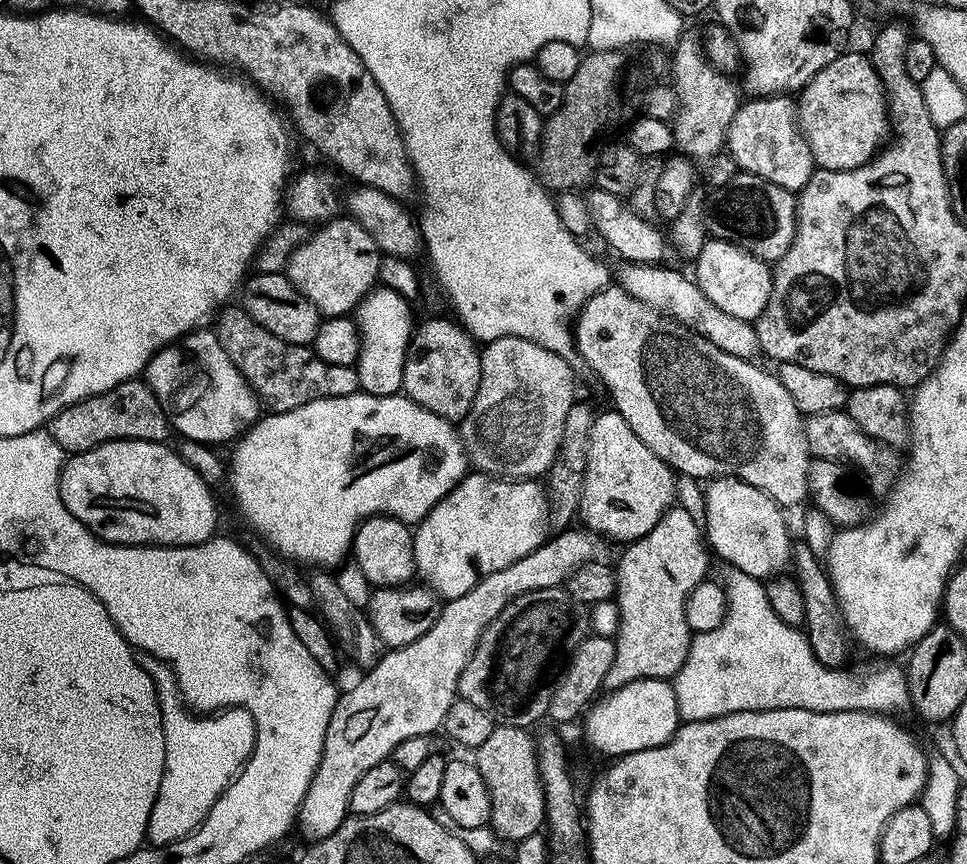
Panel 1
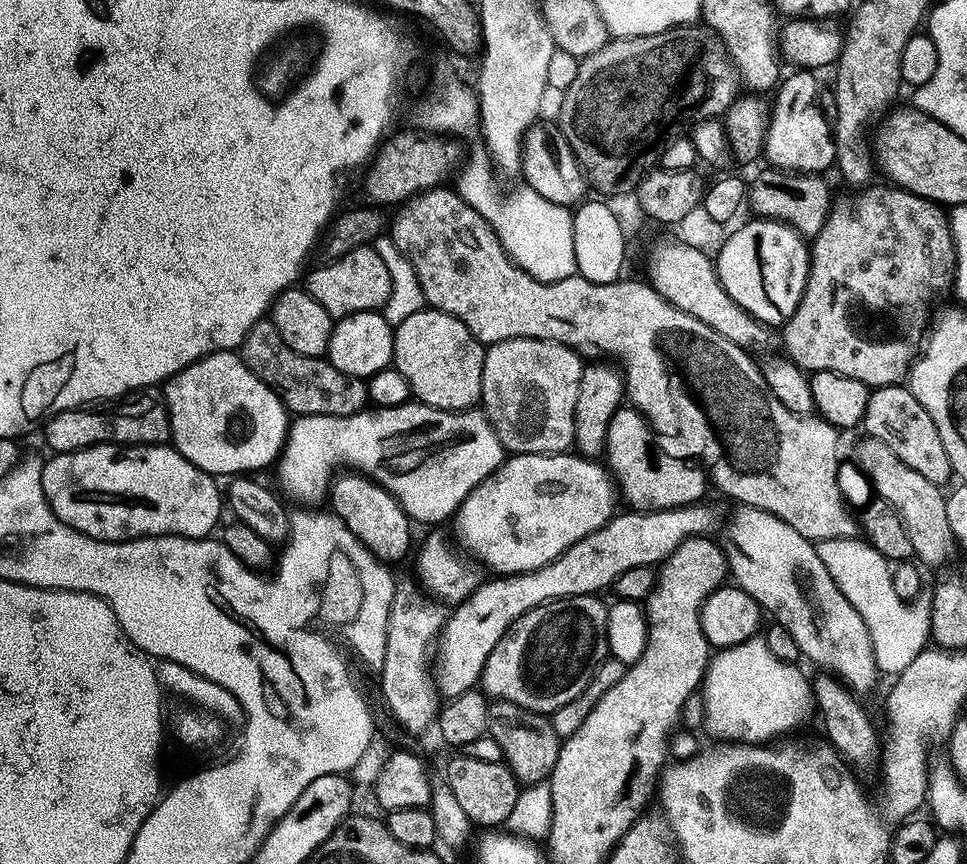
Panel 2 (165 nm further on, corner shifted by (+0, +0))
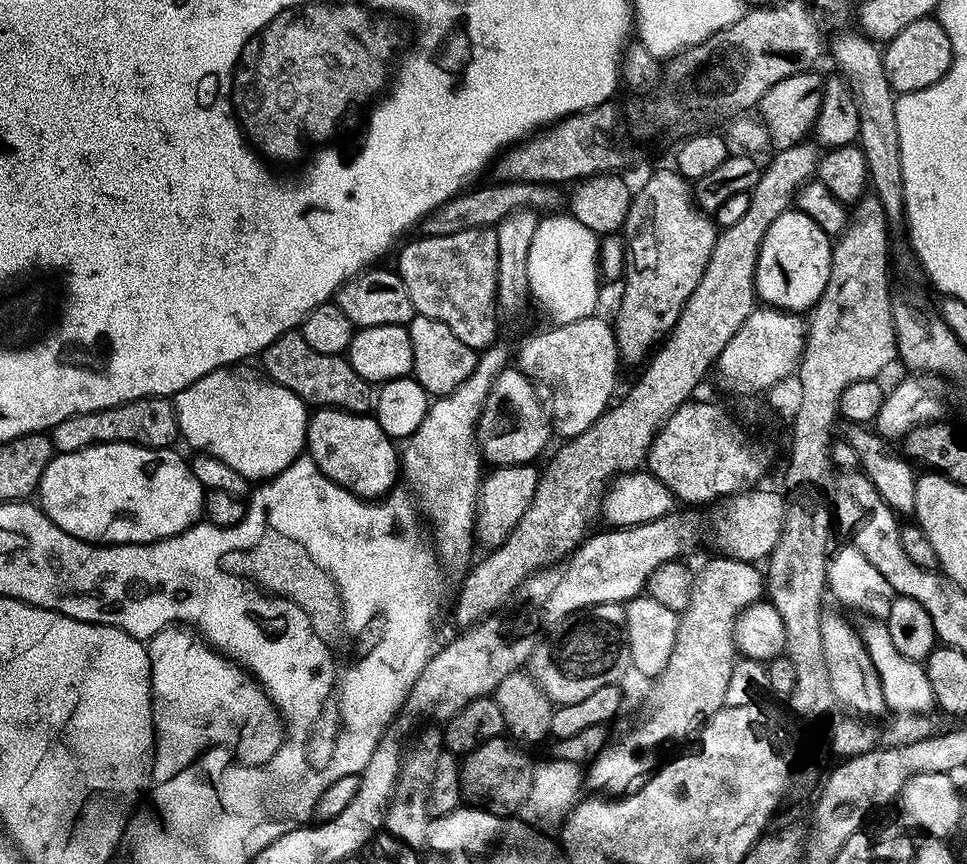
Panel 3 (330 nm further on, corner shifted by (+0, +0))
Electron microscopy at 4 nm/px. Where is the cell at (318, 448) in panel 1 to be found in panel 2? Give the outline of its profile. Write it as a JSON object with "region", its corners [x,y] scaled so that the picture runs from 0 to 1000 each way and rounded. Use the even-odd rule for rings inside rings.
{"region":[[[423,465],[402,472],[382,470],[361,481],[306,481],[298,492],[298,508],[290,524],[287,543],[291,563],[314,583],[334,580],[350,544],[363,544],[396,563],[416,586],[423,602],[431,608],[455,609],[458,602],[471,598],[479,579],[522,531],[515,502],[511,502],[499,476],[462,477]]]}

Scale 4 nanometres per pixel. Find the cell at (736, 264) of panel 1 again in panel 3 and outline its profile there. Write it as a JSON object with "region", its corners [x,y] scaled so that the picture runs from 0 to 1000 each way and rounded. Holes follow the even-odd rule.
{"region":[[[822,241],[802,250],[789,272],[782,304],[783,344],[795,355],[829,363],[840,358],[853,338],[860,316],[859,274],[844,257]]]}

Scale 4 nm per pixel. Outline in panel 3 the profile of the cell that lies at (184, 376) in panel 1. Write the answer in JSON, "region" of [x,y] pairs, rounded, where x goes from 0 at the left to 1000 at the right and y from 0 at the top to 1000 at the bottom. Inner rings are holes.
{"region":[[[252,424],[226,426],[196,442],[182,455],[180,466],[189,513],[228,531],[257,558],[280,556],[315,522],[321,477],[314,464],[282,440],[255,431]]]}

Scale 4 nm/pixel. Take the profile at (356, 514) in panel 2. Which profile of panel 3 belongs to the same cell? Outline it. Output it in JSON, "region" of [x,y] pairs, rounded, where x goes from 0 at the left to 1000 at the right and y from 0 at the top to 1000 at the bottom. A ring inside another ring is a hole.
{"region":[[[349,472],[326,473],[319,484],[316,523],[337,553],[373,579],[389,581],[400,575],[416,551],[411,515],[385,479],[355,477]]]}

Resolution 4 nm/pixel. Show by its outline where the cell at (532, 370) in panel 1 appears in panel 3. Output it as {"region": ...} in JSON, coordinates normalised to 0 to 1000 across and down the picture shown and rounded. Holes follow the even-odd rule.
{"region":[[[609,363],[606,366],[601,366],[599,368],[588,369],[586,373],[576,374],[575,380],[567,380],[564,384],[554,384],[551,389],[546,389],[542,395],[538,398],[538,407],[536,403],[536,417],[538,412],[538,418],[536,418],[536,425],[539,431],[542,432],[543,435],[549,438],[551,441],[559,442],[558,440],[575,440],[575,477],[573,472],[573,481],[575,481],[579,487],[574,487],[573,495],[580,500],[583,503],[583,507],[590,507],[597,505],[598,502],[602,502],[605,500],[613,488],[622,481],[624,477],[628,477],[631,469],[634,466],[635,457],[633,458],[633,453],[637,449],[637,425],[642,425],[643,418],[641,416],[641,406],[637,404],[637,387],[632,374],[629,375],[627,372],[620,367],[620,363]]]}

